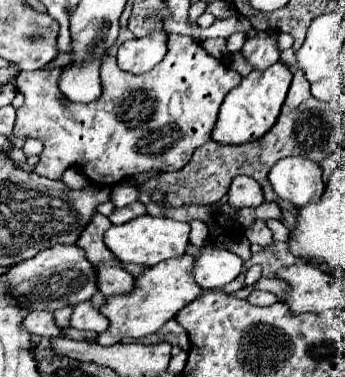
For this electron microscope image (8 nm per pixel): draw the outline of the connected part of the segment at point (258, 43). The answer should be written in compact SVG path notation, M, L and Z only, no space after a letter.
M257 31L255 35L247 37L241 53L253 65L253 69L267 69L269 65L279 61L279 47L277 47L277 31Z

